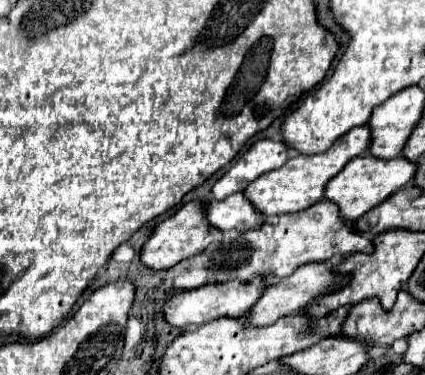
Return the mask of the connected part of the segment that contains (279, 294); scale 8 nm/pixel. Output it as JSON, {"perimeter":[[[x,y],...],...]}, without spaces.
{"perimeter":[[[307,263],[299,269],[295,269],[295,273],[287,275],[283,281],[277,281],[273,285],[267,285],[259,297],[259,301],[251,307],[251,311],[245,315],[243,323],[245,325],[255,325],[255,327],[263,327],[263,325],[271,325],[275,323],[279,317],[285,315],[295,315],[297,311],[301,311],[305,305],[309,305],[315,297],[319,297],[321,293],[329,293],[335,291],[335,287],[345,285],[345,277],[335,277],[331,273],[331,265],[327,263]]]}

